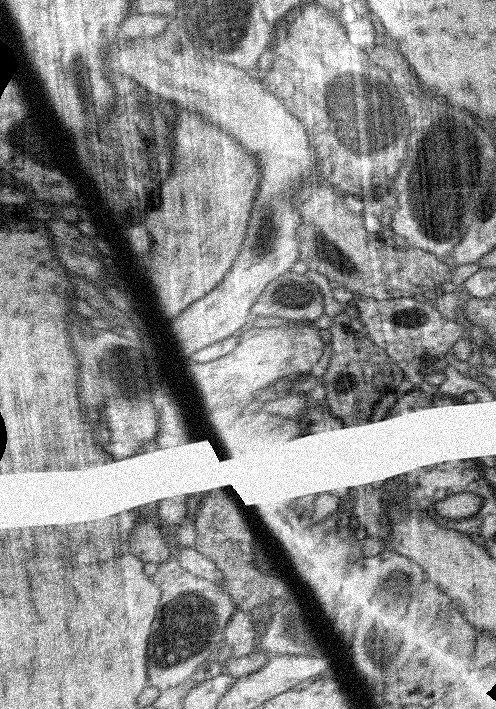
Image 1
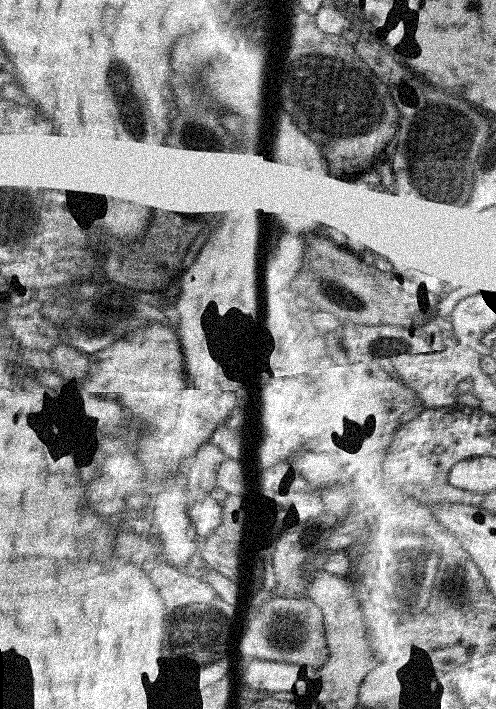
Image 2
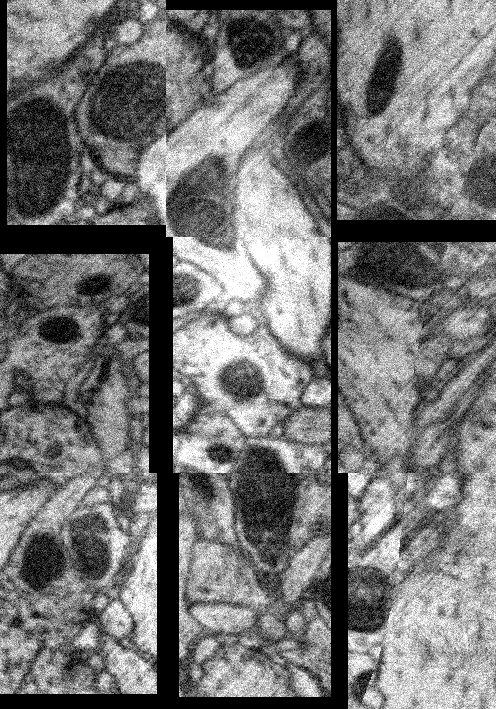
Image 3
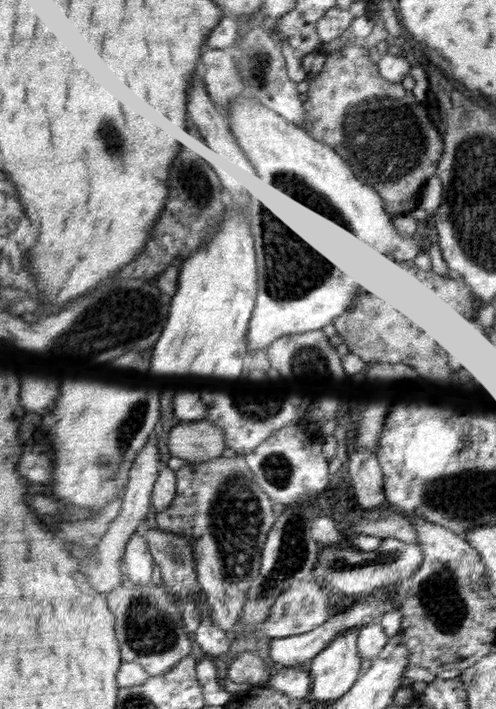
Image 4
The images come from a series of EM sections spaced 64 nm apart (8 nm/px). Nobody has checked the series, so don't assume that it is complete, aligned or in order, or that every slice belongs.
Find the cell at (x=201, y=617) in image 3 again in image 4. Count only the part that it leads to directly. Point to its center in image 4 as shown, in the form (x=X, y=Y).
(x=286, y=652)

